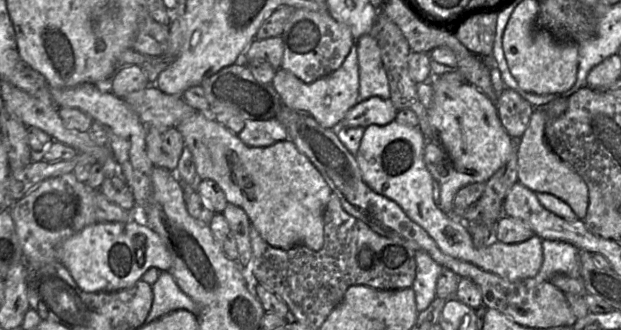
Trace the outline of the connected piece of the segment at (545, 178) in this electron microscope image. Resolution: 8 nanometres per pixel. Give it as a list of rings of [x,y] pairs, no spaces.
[[[567,98],[555,100],[534,108],[529,124],[517,144],[517,178],[533,192],[552,194],[567,203],[578,219],[583,220],[588,208],[588,188],[582,177],[566,164],[547,145],[544,128],[547,121],[563,114],[568,107]]]

